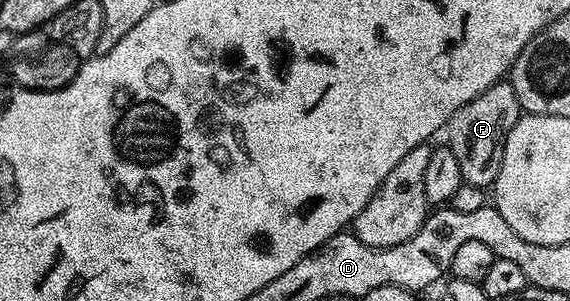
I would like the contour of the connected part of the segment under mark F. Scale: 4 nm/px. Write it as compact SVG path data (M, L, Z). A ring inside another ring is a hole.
M510 81L493 84L481 96L469 100L447 122L445 127L446 145L450 146L453 156L457 156L457 165L461 167L461 176L468 186L494 187L497 172L501 168L501 156L505 152L505 140L521 117L517 92L513 92Z

